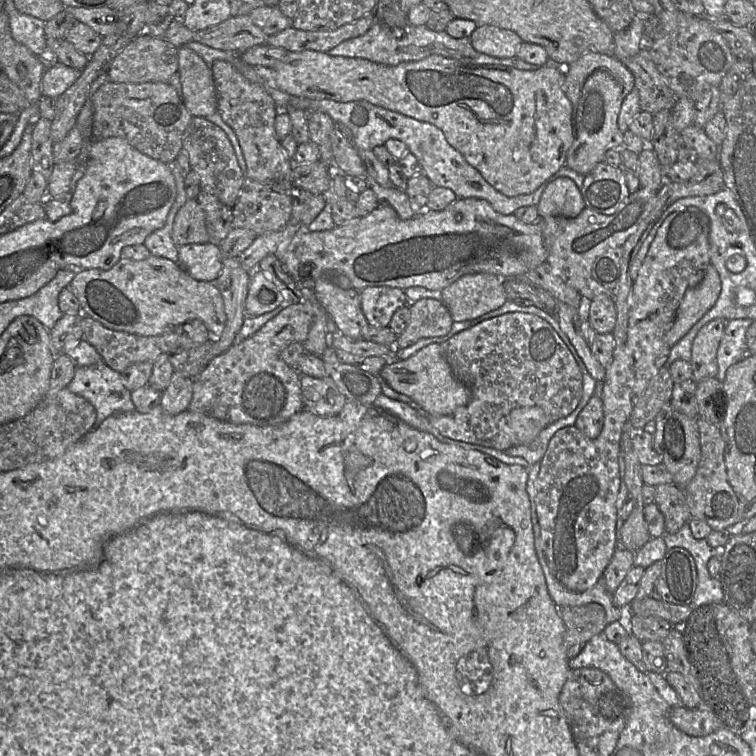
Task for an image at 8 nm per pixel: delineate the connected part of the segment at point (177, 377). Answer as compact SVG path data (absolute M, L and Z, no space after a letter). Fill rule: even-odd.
M174 371L168 386L162 392L160 406L170 415L177 415L188 409L193 395L194 379Z

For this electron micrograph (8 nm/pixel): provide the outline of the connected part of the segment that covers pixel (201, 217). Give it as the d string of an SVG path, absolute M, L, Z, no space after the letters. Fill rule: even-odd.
M188 199L177 211L173 222L172 240L178 247L209 243L205 212L197 199Z

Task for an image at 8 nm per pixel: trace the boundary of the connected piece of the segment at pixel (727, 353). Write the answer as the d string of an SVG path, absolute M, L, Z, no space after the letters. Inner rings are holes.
M731 319L725 322L725 329L717 352L717 378L723 382L727 369L748 353L746 332L752 319Z

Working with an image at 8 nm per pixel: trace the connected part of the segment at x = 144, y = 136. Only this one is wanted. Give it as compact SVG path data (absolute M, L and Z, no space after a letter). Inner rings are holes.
M106 82L90 95L89 101L93 107L94 140L123 138L142 154L168 165L182 150L184 134L193 118L182 98L169 83Z

